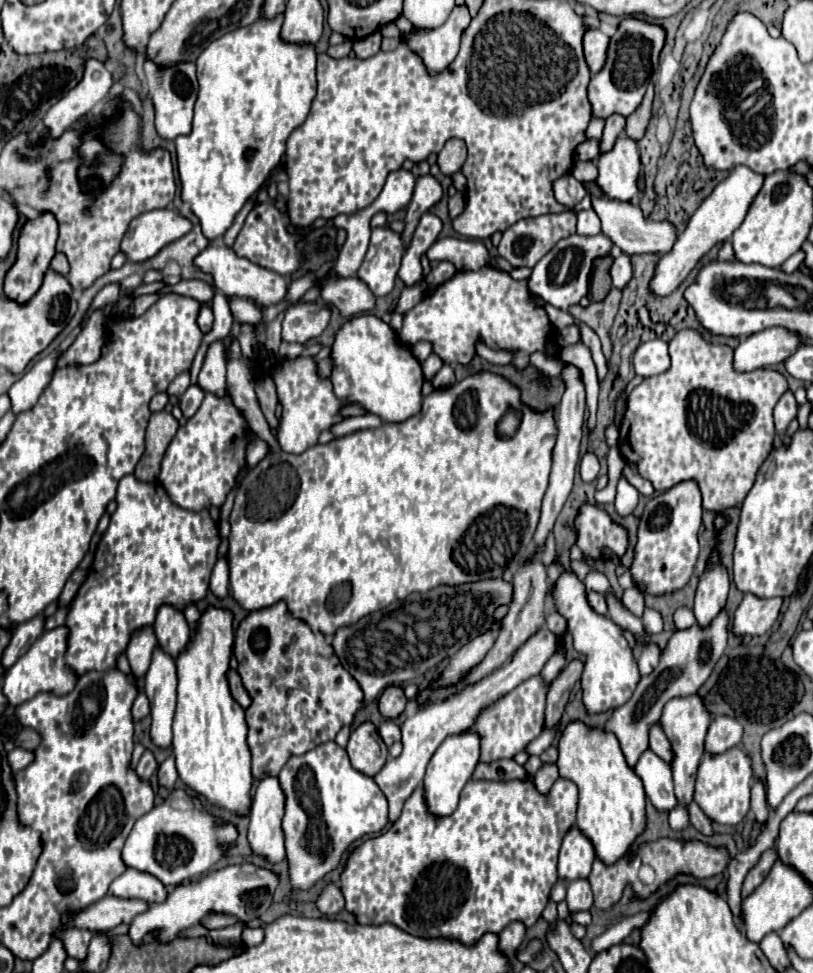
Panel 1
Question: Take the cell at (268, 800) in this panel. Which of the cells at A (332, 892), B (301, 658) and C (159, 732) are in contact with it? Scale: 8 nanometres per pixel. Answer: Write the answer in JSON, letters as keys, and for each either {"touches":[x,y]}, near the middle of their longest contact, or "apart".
{"A":"apart","B":{"touches":[268,777]},"C":"apart"}

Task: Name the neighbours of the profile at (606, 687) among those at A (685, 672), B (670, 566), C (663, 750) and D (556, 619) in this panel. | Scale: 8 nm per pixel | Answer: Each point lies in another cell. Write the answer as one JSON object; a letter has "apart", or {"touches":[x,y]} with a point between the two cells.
{"A":{"touches":[631,695]},"B":"apart","C":"apart","D":{"touches":[561,615]}}

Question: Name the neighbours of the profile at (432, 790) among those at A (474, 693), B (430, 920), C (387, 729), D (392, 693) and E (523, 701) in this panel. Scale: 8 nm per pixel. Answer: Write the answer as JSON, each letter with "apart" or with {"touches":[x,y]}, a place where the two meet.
{"A":{"touches":[435,750]},"B":{"touches":[436,815]},"C":"apart","D":"apart","E":{"touches":[479,743]}}

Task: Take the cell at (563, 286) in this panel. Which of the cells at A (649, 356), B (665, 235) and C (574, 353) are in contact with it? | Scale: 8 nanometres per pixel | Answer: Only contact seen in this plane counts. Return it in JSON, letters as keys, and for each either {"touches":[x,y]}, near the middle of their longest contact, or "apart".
{"A":"apart","B":{"touches":[610,238]},"C":"apart"}

